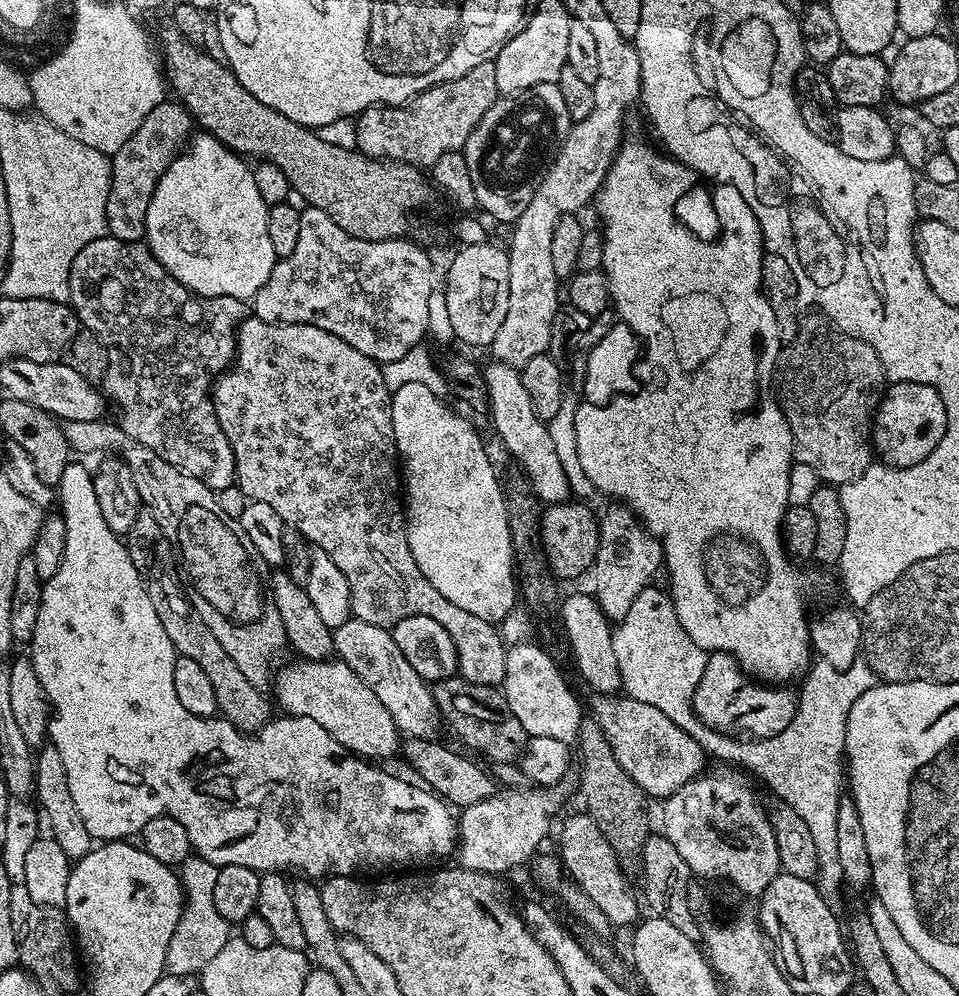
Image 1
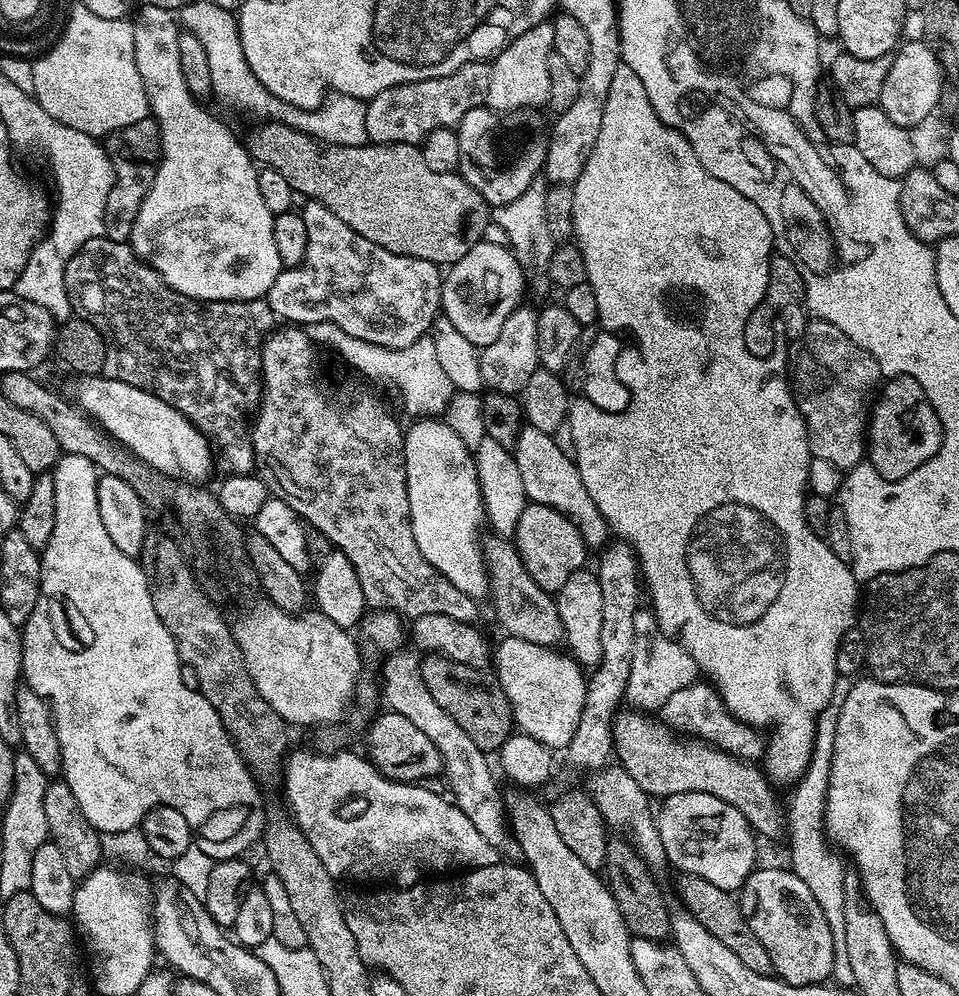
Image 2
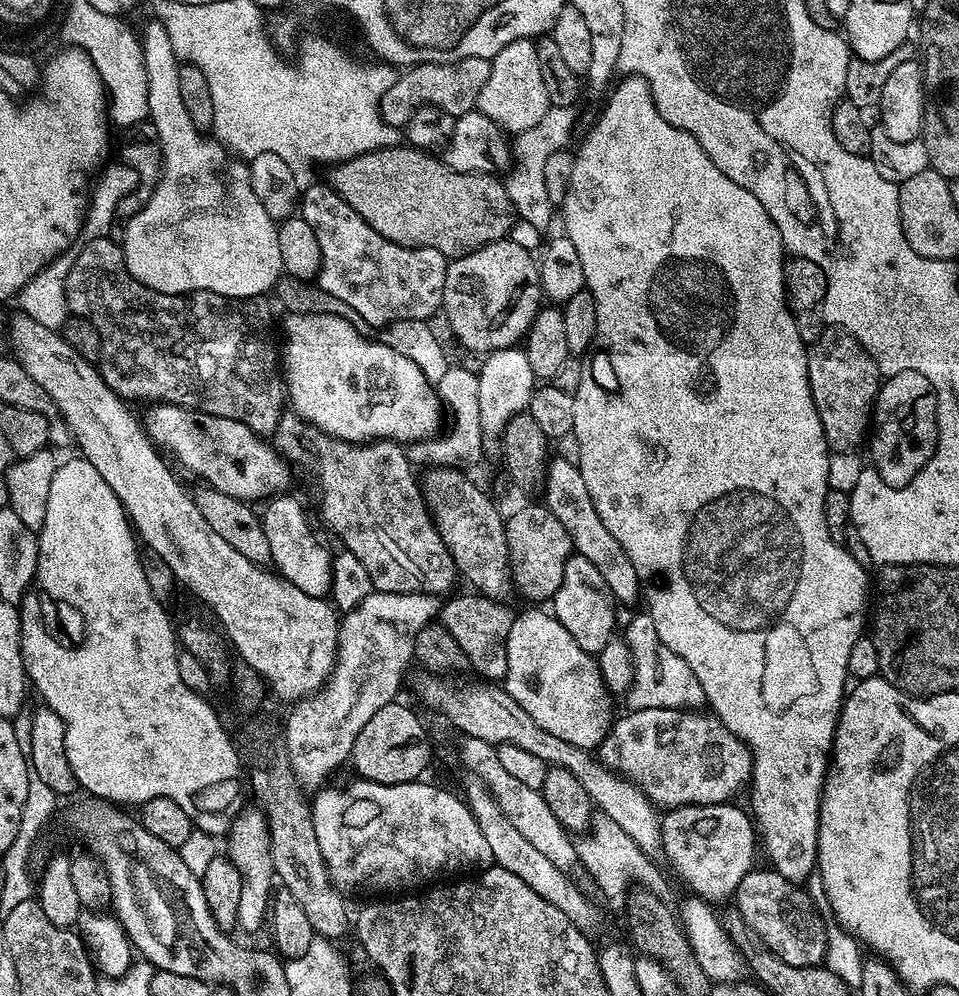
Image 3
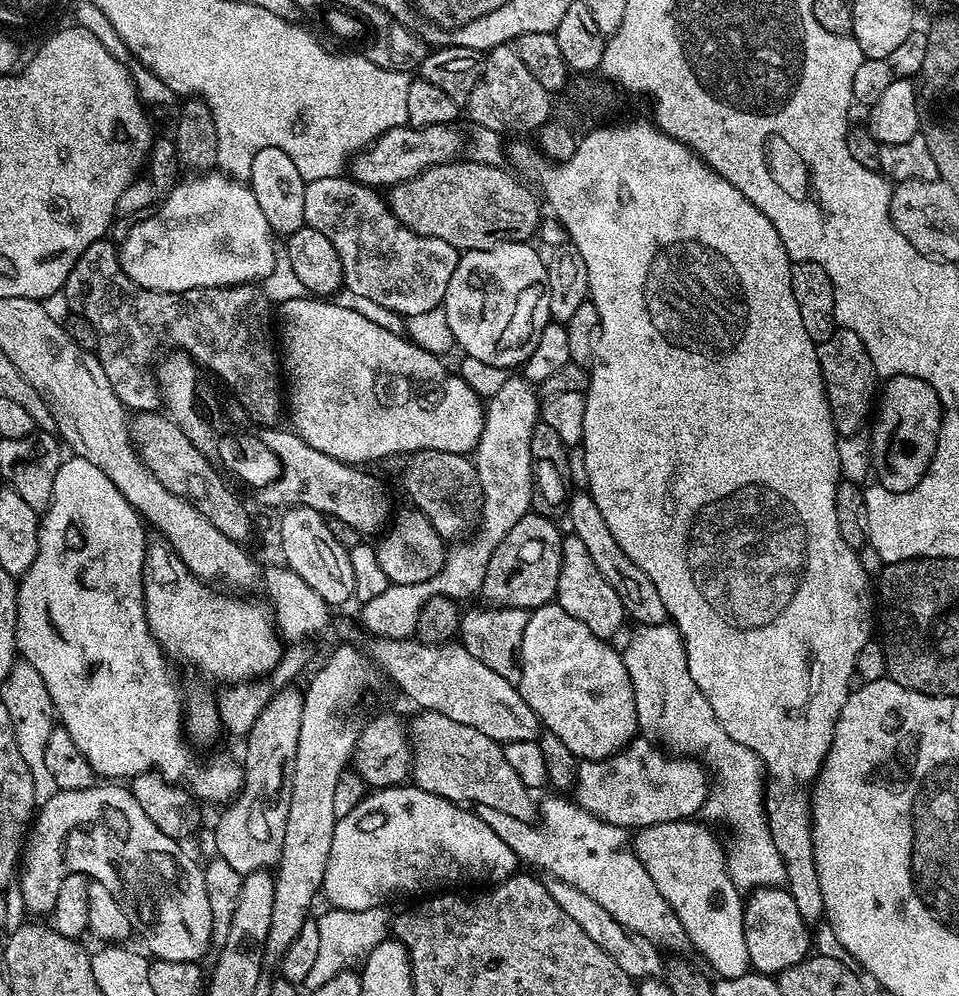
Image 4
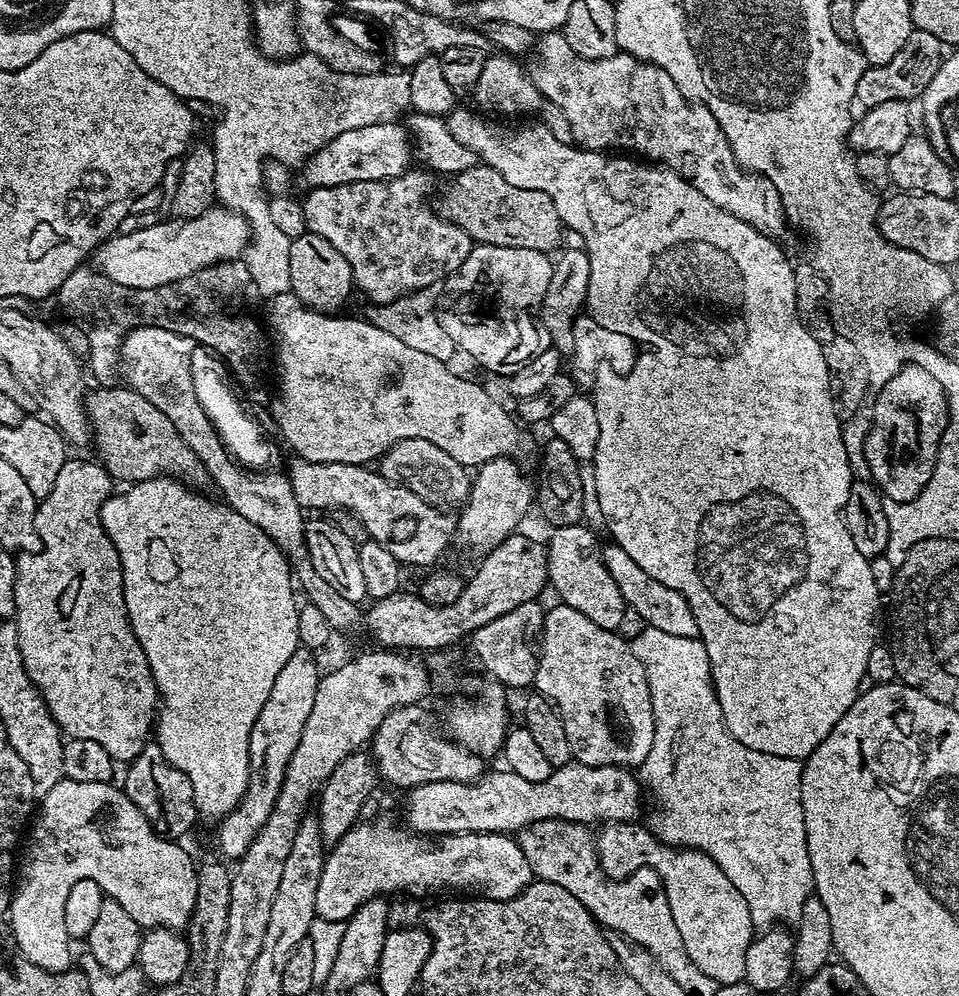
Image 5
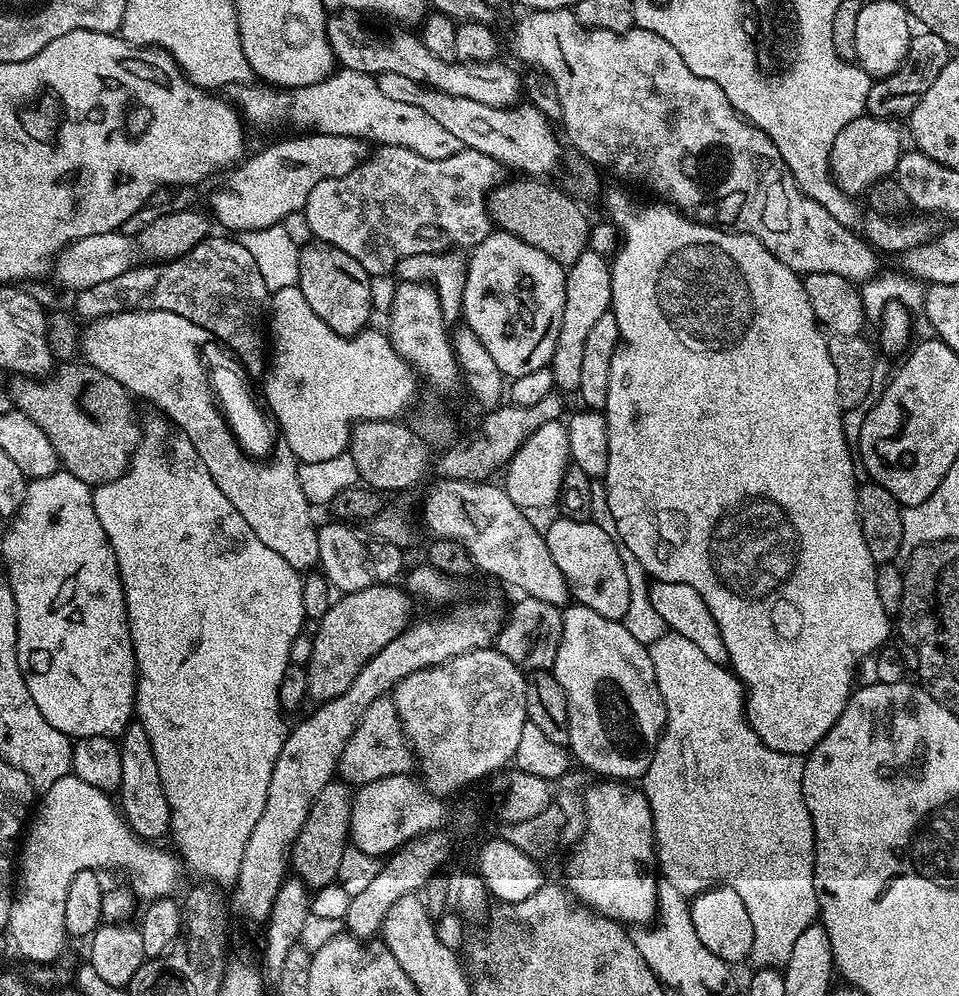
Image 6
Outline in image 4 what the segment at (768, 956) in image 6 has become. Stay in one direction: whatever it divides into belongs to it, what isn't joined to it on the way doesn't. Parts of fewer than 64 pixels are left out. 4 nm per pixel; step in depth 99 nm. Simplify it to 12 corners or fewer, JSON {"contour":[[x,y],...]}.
{"contour":[[668,622],[622,652],[639,727],[714,777],[741,890],[788,875],[764,813],[764,763],[690,678]]}

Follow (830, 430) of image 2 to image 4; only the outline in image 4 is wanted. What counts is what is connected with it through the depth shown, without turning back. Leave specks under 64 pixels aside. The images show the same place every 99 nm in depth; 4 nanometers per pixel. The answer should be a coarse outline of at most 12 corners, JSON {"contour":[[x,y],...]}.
{"contour":[[837,327],[816,353],[836,435],[869,423],[878,379],[862,338]]}

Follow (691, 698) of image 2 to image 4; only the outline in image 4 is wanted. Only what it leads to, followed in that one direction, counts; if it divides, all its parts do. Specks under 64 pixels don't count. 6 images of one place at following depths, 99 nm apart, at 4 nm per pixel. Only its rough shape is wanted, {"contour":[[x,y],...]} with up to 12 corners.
{"contour":[[634,739],[575,803],[625,830],[693,819],[708,769]]}

